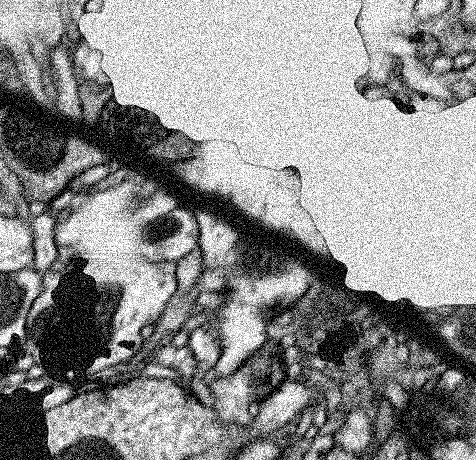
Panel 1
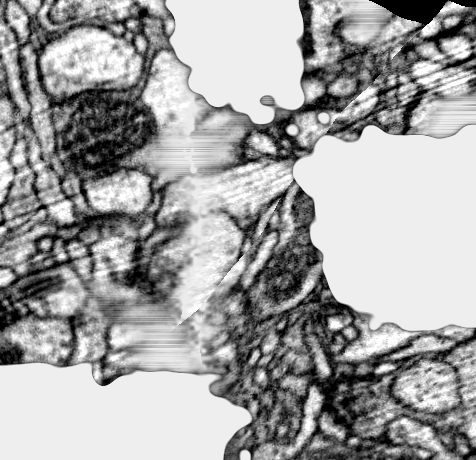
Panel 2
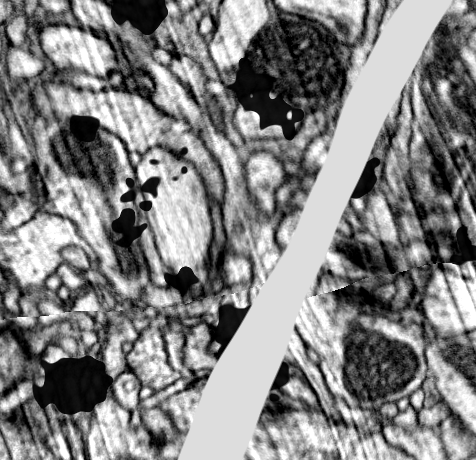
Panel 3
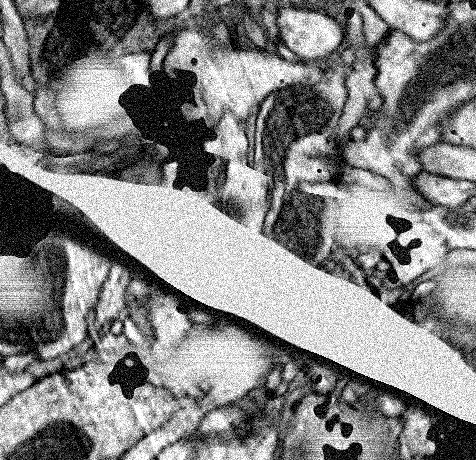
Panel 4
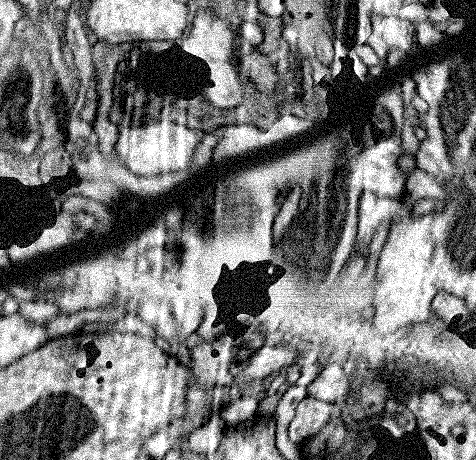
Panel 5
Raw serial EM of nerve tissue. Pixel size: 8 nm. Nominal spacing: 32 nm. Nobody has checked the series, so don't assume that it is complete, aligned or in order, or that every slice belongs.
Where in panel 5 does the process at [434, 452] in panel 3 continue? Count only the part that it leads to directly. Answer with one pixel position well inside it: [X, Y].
[8, 340]

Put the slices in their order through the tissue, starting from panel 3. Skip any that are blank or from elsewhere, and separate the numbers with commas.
3, 2, 4, 1, 5

